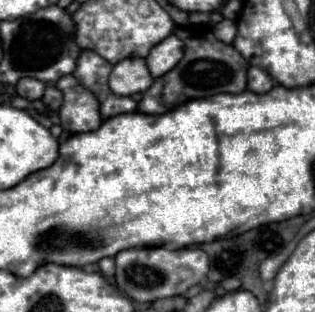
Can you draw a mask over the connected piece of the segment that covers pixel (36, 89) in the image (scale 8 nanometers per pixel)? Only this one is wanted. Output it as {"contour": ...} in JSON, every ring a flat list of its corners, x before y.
{"contour":[[20,81,20,85,16,85,16,93,28,101,42,99,44,91,46,91,46,85,42,81]]}

